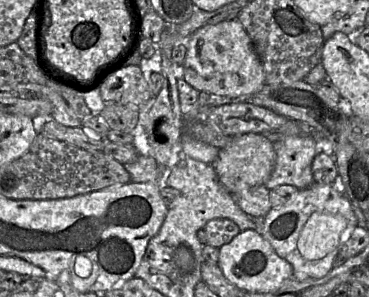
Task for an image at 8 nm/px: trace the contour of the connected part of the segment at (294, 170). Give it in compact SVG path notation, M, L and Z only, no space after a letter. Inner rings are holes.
M283 135L275 142L274 169L265 183L269 190L280 185L293 185L298 189L312 186L312 162L317 155L317 143L312 137Z

